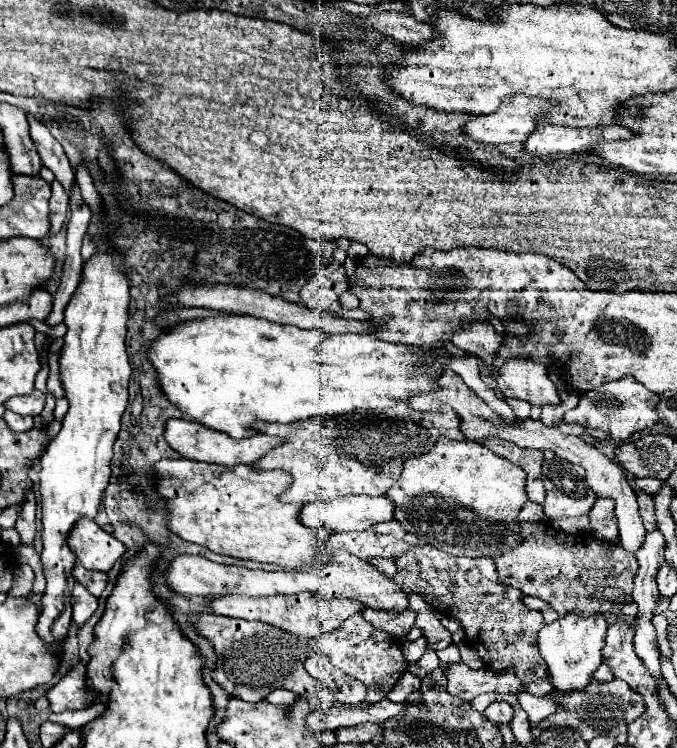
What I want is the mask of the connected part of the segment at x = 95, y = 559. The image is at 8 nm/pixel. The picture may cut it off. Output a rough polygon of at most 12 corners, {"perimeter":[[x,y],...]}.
{"perimeter":[[93,519],[73,525],[67,545],[87,569],[105,573],[125,553]]}

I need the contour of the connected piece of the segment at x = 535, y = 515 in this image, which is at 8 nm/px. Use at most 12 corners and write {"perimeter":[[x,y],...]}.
{"perimeter":[[528,500],[517,521],[543,521],[542,505]]}

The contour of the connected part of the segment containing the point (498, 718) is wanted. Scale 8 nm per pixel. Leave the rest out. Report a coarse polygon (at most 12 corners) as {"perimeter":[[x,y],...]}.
{"perimeter":[[495,701],[485,709],[485,717],[499,723],[511,723],[513,708]]}

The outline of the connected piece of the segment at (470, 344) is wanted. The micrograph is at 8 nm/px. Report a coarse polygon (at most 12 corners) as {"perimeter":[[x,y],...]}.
{"perimeter":[[487,321],[459,327],[451,343],[491,365],[503,337]]}

